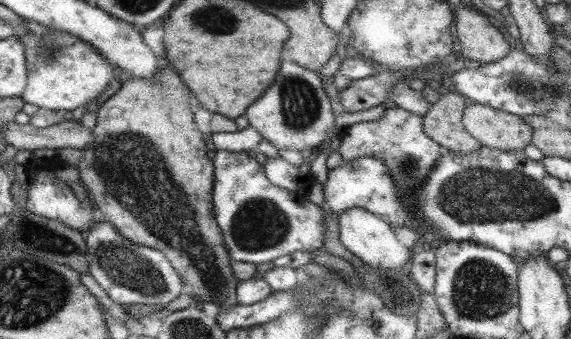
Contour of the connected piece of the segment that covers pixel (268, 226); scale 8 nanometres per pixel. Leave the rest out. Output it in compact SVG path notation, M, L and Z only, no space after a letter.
M217 150L214 162L214 187L212 192L213 214L232 262L263 264L279 256L297 251L311 251L323 246L324 212L308 201L303 194L273 186L264 166L255 160L254 152L228 152Z

